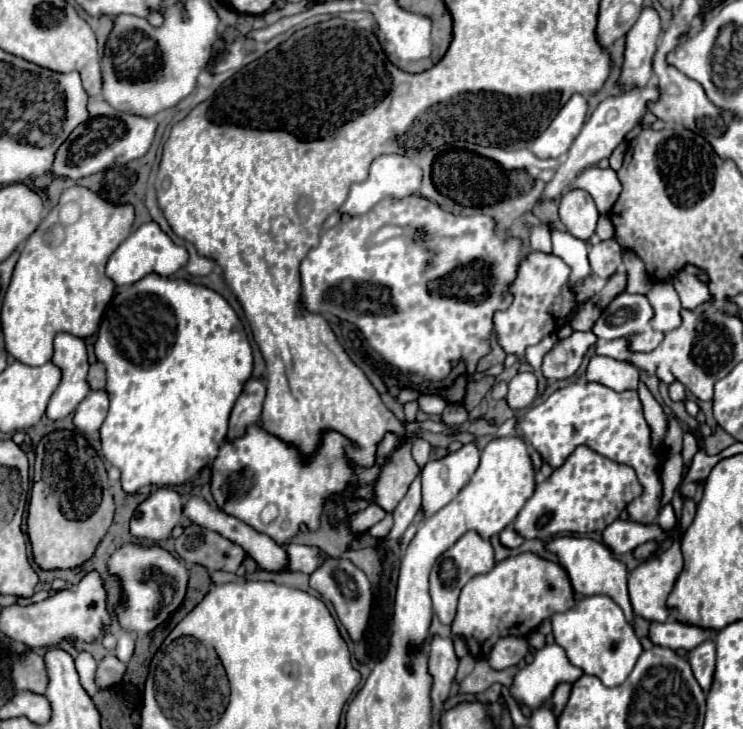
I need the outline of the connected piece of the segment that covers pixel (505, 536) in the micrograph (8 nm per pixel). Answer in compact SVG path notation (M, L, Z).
M506 527L502 533L500 533L500 543L506 545L506 547L520 547L524 541L524 537L518 537L518 533L514 533L512 527Z

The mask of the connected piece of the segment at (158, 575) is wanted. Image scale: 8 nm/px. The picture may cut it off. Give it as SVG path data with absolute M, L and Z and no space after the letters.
M124 545L108 559L108 567L114 575L122 579L122 591L126 599L116 609L116 613L120 625L132 633L154 631L184 601L186 585L188 585L188 569L162 547L144 549L136 545Z

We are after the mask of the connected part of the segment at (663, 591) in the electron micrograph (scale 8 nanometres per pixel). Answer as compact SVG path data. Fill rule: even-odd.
M672 541L672 545L666 551L640 563L634 571L630 571L628 591L630 591L630 601L632 601L636 615L650 619L650 621L668 621L674 615L674 611L666 605L666 597L672 591L674 581L682 571L682 565L684 565L684 559L680 553L680 541Z

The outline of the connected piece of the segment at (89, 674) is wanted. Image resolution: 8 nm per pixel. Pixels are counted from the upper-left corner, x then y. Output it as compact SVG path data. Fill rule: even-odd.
M84 651L78 653L78 657L76 657L76 671L80 675L82 687L86 689L86 693L90 697L94 697L98 693L98 687L94 683L94 671L96 671L96 667L98 667L98 663L92 659L90 653L84 653Z

